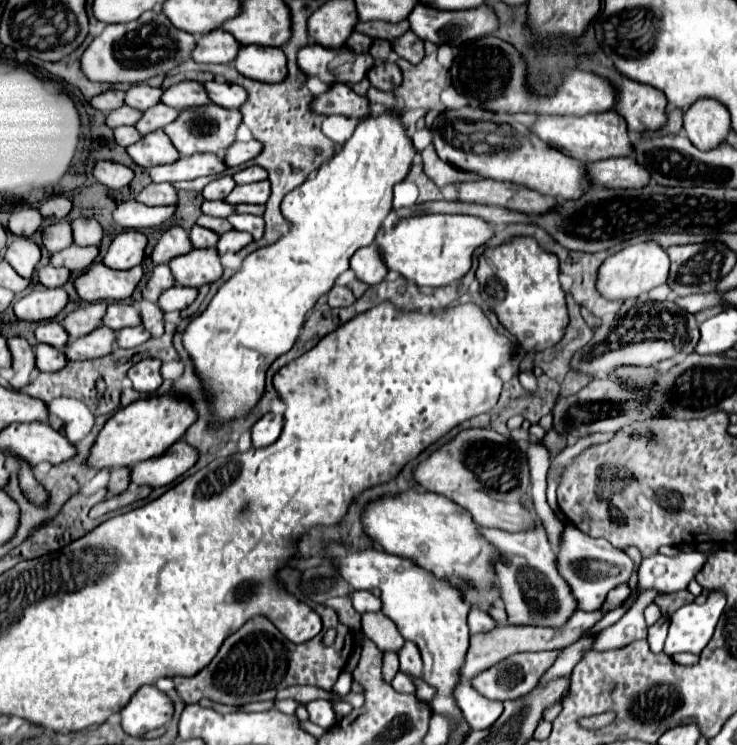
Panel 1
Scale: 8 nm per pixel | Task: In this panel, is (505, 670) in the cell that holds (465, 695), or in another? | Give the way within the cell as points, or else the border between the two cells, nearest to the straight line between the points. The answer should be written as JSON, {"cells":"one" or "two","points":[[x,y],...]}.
{"cells":"two","points":[[467,681],[474,689],[476,689],[476,691],[479,691],[484,697],[488,697],[488,699],[495,699],[503,702]]}

